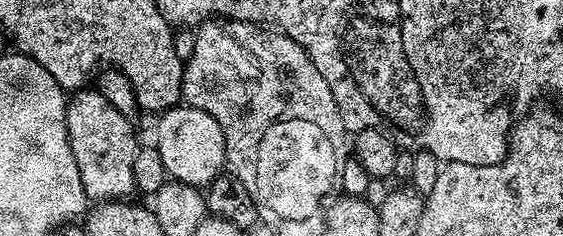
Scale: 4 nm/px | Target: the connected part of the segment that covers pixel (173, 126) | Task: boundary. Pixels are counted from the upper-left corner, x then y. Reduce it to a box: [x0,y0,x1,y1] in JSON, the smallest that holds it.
[157,106,227,190]

